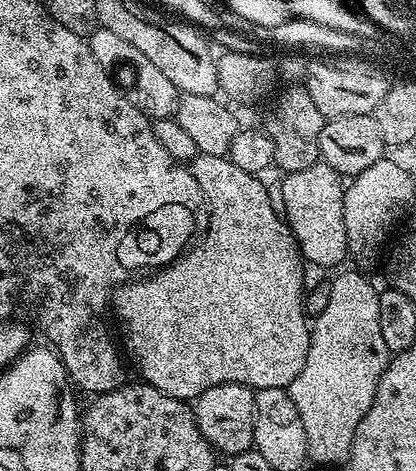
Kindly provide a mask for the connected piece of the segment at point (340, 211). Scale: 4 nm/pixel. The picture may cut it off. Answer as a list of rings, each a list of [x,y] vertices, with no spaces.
[[[313,167],[303,168],[303,172],[285,174],[281,182],[281,202],[279,198],[279,206],[283,211],[285,221],[289,223],[290,228],[293,230],[293,234],[297,237],[297,247],[301,250],[302,259],[306,262],[314,262],[315,264],[323,265],[326,268],[332,268],[332,266],[337,265],[337,267],[340,267],[342,265],[340,262],[343,261],[344,258],[347,258],[349,254],[349,241],[347,240],[347,228],[345,227],[345,191],[343,186],[329,186],[329,190],[317,190],[317,182],[313,182],[313,178],[317,178],[317,170]]]

